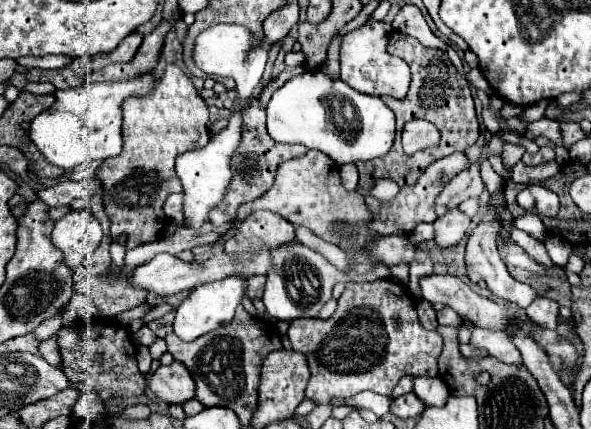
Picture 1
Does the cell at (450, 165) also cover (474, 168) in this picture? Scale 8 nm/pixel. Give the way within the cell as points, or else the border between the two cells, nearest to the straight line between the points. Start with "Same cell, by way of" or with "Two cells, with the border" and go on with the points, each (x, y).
Two cells, with the border (438, 217), (434, 209), (436, 197), (441, 193), (445, 184), (453, 179), (453, 176), (467, 168), (470, 161)

